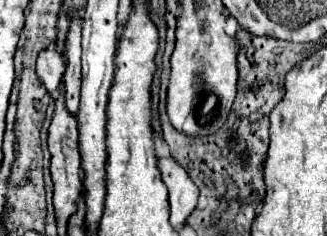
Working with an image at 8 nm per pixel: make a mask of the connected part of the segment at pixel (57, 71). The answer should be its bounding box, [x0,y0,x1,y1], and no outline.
[37,49,67,91]

